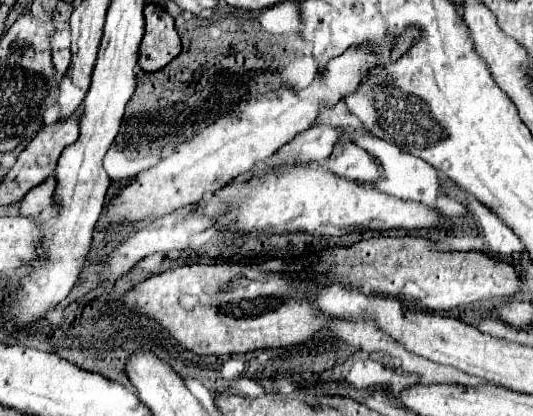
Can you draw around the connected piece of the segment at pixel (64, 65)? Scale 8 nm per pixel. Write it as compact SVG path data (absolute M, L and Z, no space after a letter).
M60 49L52 55L54 59L54 67L60 71L60 73L66 73L68 67L70 67L70 49Z

